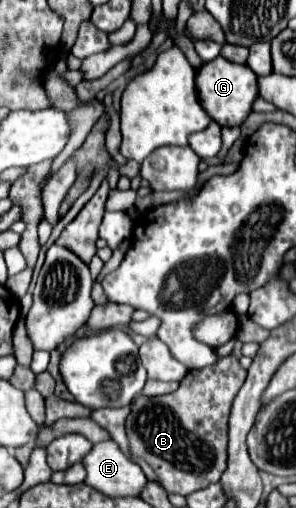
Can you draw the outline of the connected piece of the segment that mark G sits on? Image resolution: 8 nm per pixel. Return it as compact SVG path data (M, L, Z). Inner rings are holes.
M218 56L212 62L204 62L196 70L196 88L198 88L200 102L204 110L208 112L208 116L216 124L232 128L232 126L240 126L252 112L252 104L258 98L258 76L254 76L254 72L250 72L248 66L234 64Z

